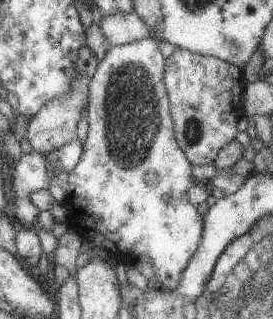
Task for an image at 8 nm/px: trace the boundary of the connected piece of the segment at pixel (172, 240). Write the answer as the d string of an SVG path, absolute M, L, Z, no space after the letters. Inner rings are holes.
M152 36L140 38L138 41L124 44L121 46L111 46L105 53L105 56L97 65L96 73L89 81L89 104L87 105L89 134L84 143L83 152L80 161L76 167L69 171L68 176L68 194L66 203L70 211L70 219L67 221L69 227L76 230L85 240L92 243L92 248L95 250L103 249L114 255L114 259L126 263L134 263L140 255L148 255L152 259L155 275L161 282L162 288L166 290L175 290L179 284L184 268L187 267L193 253L198 249L200 238L203 232L203 215L198 212L198 208L194 207L185 196L186 190L196 184L191 179L192 164L188 161L184 151L178 145L174 122L171 116L169 97L165 89L165 59L162 51L158 48L158 41ZM150 172L158 174L158 183L149 185L146 175Z

